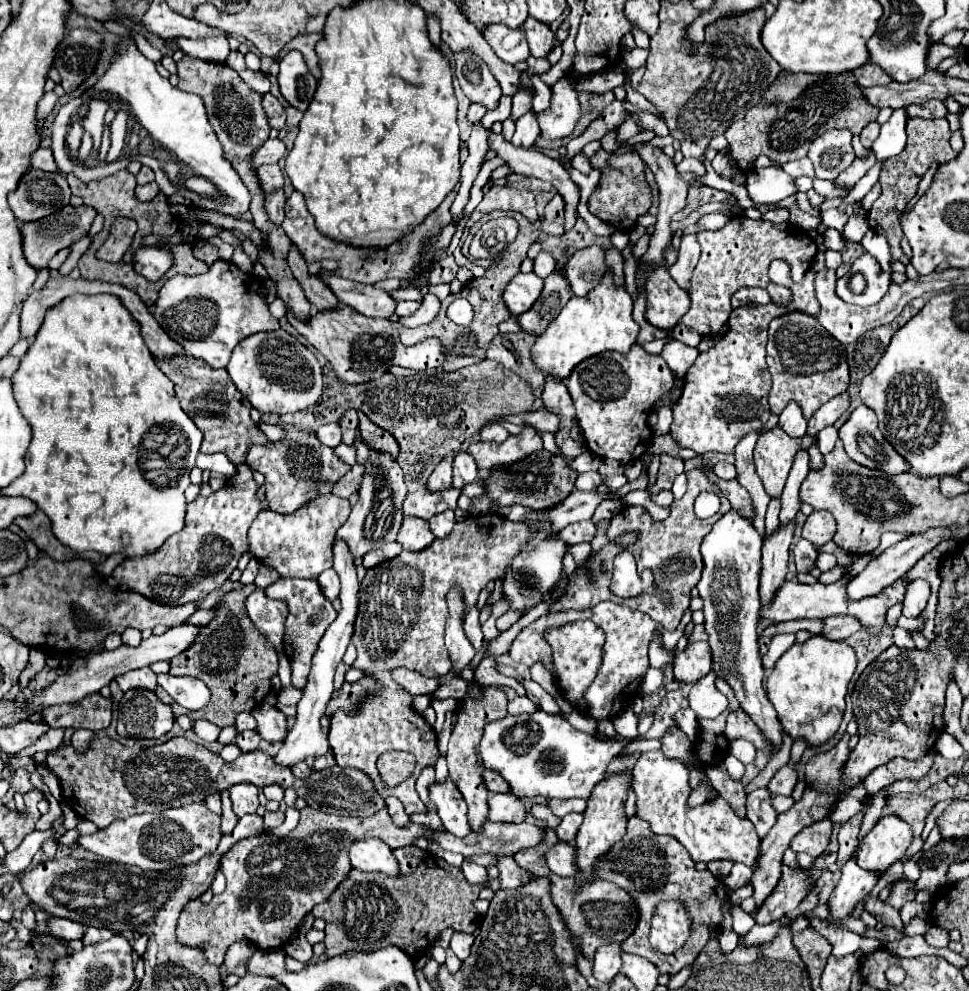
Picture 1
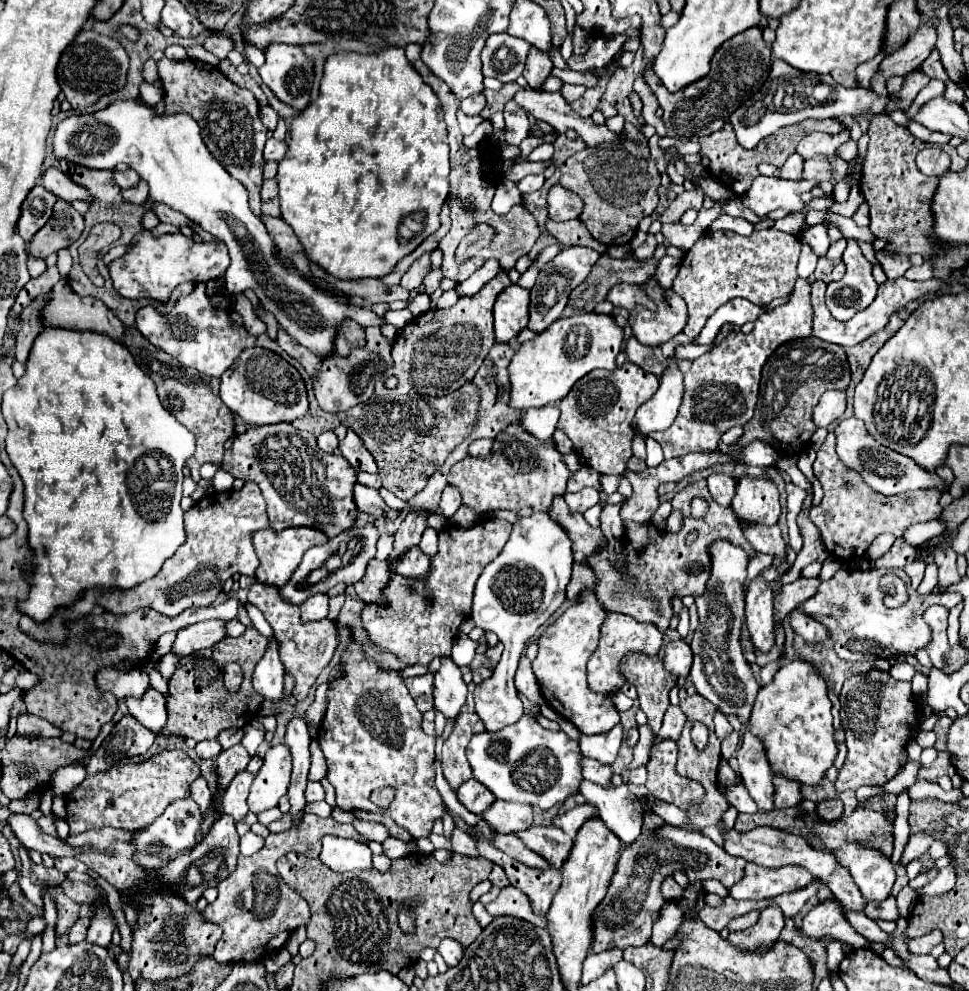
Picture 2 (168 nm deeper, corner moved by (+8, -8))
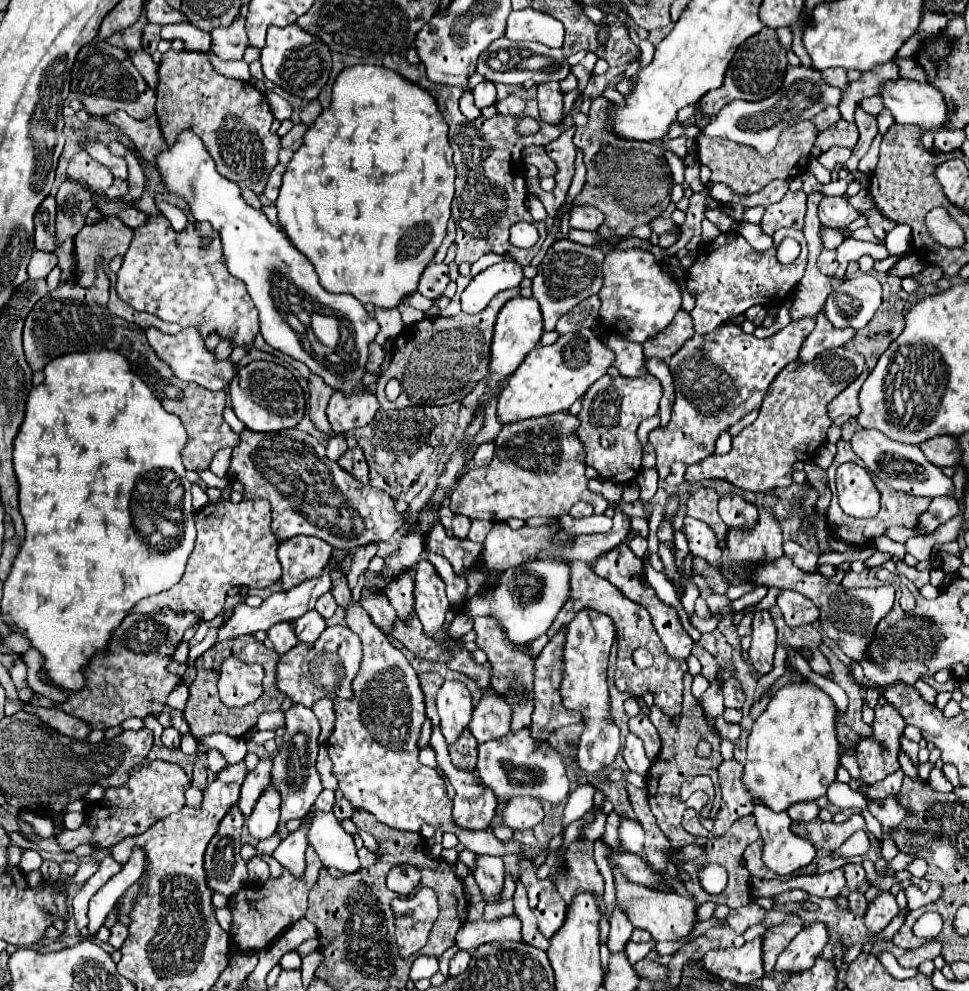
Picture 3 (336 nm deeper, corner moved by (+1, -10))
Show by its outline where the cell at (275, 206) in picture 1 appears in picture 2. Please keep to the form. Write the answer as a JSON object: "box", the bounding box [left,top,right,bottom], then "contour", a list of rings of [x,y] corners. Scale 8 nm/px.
{"box":[261,181,279,201],"contour":[[[263,181],[263,189],[261,189],[261,201],[271,201],[279,195],[279,189],[277,189],[277,181]]]}

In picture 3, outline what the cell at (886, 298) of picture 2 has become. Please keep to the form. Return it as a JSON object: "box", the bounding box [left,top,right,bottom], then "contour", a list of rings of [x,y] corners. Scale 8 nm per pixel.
{"box":[798,313,856,363],"contour":[[[818,313],[818,319],[816,319],[816,327],[814,331],[806,337],[802,349],[800,349],[800,355],[798,355],[798,361],[800,363],[810,363],[814,361],[816,355],[828,351],[828,349],[836,349],[836,347],[842,347],[846,341],[850,341],[852,337],[856,335],[854,329],[834,329],[824,313]]]}

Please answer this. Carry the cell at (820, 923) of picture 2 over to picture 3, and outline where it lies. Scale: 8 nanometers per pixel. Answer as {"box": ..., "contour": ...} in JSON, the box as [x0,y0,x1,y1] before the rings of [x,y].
{"box":[774,923,828,973],"contour":[[[812,923],[804,927],[792,943],[782,951],[782,955],[776,961],[774,971],[776,973],[802,973],[808,971],[816,957],[820,955],[822,947],[828,941],[828,931],[824,923]]]}

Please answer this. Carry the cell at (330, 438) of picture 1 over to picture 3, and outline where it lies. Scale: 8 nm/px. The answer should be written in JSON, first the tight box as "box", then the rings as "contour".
{"box":[326,435,348,461],"contour":[[[332,435],[330,441],[328,441],[328,445],[326,445],[326,455],[328,455],[332,461],[338,461],[346,451],[348,451],[346,437],[344,437],[344,435]]]}

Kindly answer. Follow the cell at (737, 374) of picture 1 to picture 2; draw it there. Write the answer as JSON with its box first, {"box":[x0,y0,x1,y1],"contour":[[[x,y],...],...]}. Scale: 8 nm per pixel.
{"box":[649,279,813,459],"contour":[[[797,279],[795,289],[789,295],[789,301],[765,311],[755,321],[751,333],[733,331],[709,353],[693,361],[677,361],[685,377],[685,395],[679,407],[679,415],[669,429],[655,431],[649,435],[663,447],[665,459],[681,457],[685,453],[717,451],[721,435],[727,429],[735,425],[743,427],[753,419],[759,395],[761,369],[771,351],[775,351],[785,341],[811,335],[813,307],[809,301],[809,289],[811,285],[807,279]]]}

